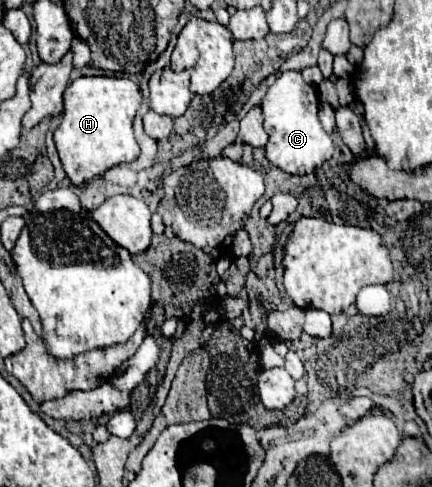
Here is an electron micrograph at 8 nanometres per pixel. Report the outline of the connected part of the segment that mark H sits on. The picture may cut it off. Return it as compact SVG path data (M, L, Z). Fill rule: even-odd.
M80 76L66 88L64 116L54 132L54 142L66 176L74 184L102 176L112 166L138 158L140 148L134 138L132 122L140 102L142 92L138 84L126 76Z

